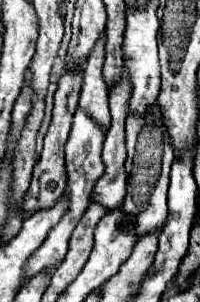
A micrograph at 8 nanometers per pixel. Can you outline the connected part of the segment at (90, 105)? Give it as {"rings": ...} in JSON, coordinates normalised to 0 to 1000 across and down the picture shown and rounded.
{"rings":[[[520,123],[470,156],[470,175],[450,175],[450,202],[420,222],[410,242],[420,288],[400,301],[390,354],[430,368],[430,381],[460,387],[470,407],[510,414],[510,427],[540,427],[550,421],[540,288],[510,268],[510,215],[520,215]]]}

